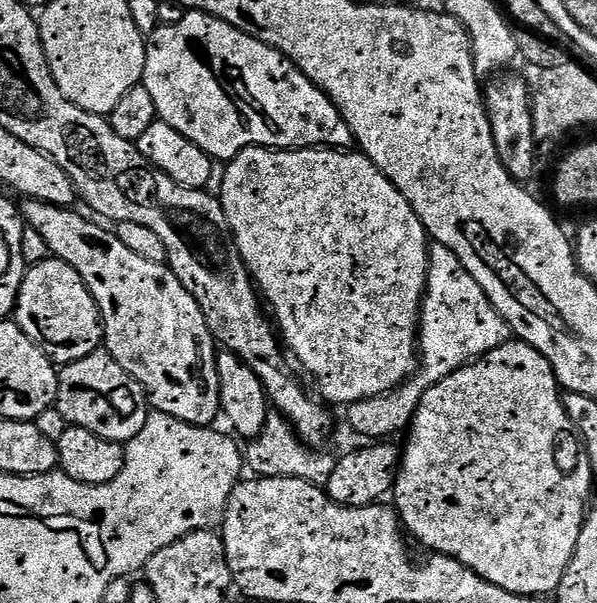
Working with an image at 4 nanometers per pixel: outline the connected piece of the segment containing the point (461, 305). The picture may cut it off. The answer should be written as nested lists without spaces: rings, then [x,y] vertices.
[[[433,246],[428,259],[428,289],[420,314],[418,336],[418,373],[400,387],[373,399],[347,404],[348,423],[364,441],[388,441],[412,426],[422,397],[438,381],[450,377],[458,369],[480,356],[509,342],[508,323],[488,300],[482,285],[474,281],[458,256],[445,247]]]

